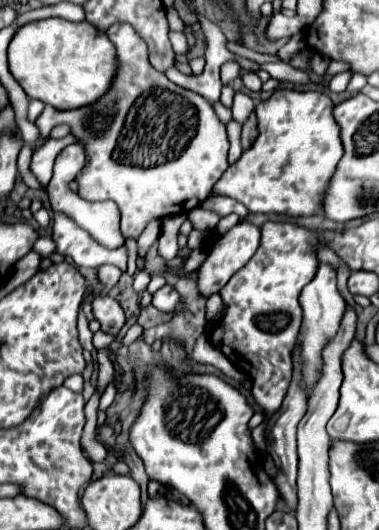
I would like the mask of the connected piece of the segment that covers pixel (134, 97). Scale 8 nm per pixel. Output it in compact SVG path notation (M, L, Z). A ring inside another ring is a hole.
M129 24L109 26L107 36L113 42L119 58L119 72L111 90L93 106L85 106L79 110L61 112L53 110L53 106L45 106L43 114L35 122L39 128L39 140L33 142L31 148L41 148L49 140L51 124L69 124L71 134L75 134L79 142L85 144L89 156L87 166L77 178L79 196L85 200L113 200L121 210L123 236L137 238L147 222L153 218L165 218L201 206L213 184L229 168L229 140L225 126L219 122L213 106L203 96L179 88L177 84L169 82L165 74L157 72L149 64L145 42Z

